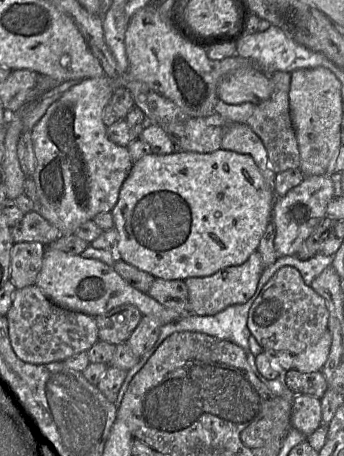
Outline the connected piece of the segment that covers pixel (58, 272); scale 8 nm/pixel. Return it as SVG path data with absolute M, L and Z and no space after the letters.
M46 248L36 285L54 304L93 317L105 314L123 304L135 305L143 315L153 316L163 325L176 322L186 315L164 307L148 293L137 291L112 266L60 250Z

